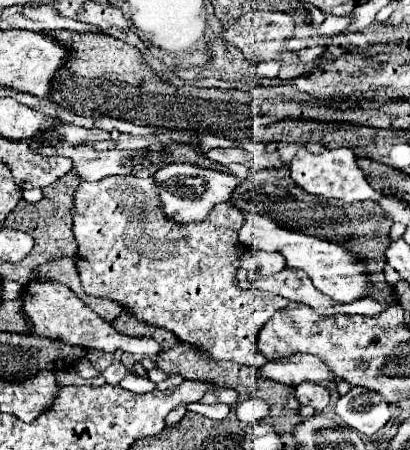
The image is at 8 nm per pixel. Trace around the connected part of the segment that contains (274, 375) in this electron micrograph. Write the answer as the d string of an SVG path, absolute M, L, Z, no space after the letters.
M293 354L283 360L269 360L267 366L263 366L263 376L287 386L299 386L305 380L315 380L319 384L343 380L335 376L323 360L309 354Z

